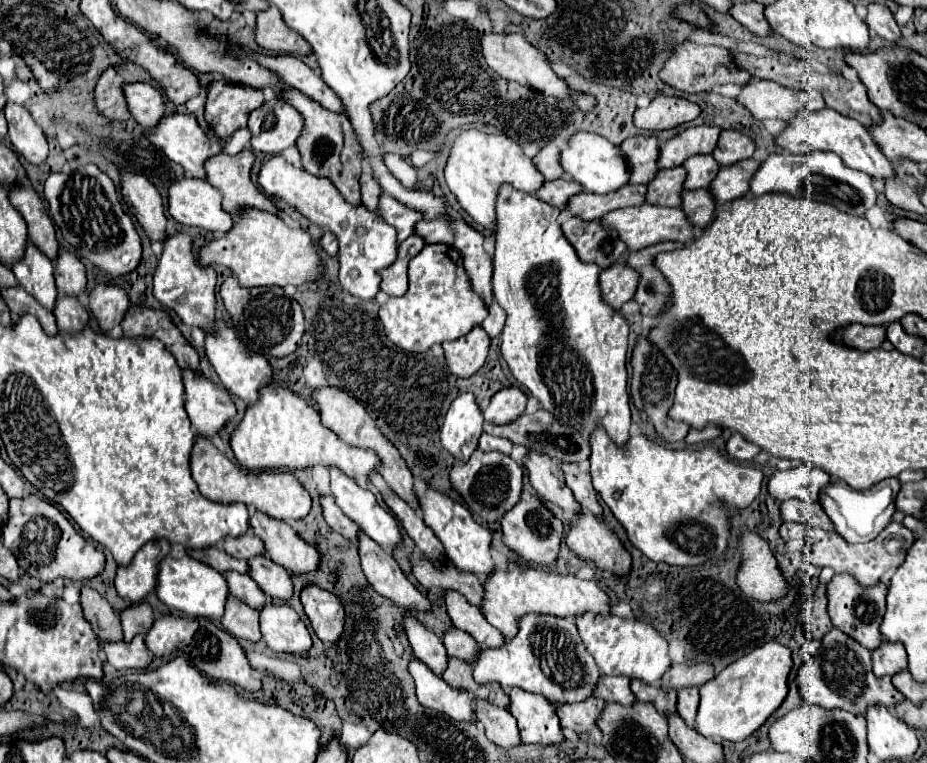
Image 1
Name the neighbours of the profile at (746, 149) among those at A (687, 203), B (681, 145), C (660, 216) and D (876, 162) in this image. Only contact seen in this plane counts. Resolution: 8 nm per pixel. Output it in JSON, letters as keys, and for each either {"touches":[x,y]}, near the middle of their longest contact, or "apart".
{"A":"apart","B":{"touches":[716,142]},"C":"apart","D":"apart"}

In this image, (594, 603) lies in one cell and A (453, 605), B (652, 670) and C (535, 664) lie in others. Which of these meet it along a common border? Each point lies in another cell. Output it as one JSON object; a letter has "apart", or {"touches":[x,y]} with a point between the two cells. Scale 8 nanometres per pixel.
{"A":{"touches":[493,625]},"B":{"touches":[594,613]},"C":{"touches":[538,613]}}

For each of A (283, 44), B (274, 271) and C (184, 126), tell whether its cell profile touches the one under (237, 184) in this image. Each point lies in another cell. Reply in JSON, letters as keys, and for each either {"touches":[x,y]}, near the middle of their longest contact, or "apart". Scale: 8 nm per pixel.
{"A":"apart","B":{"touches":[254,208]},"C":{"touches":[205,161]}}

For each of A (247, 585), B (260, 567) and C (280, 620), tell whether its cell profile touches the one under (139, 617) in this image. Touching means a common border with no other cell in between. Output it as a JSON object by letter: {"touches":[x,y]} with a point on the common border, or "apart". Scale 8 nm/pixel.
{"A":"apart","B":"apart","C":"apart"}

